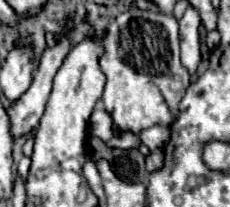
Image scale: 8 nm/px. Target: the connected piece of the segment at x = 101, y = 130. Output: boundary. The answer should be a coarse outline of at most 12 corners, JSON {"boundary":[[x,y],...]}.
{"boundary":[[98,104],[90,116],[90,134],[108,142],[112,116]]}

